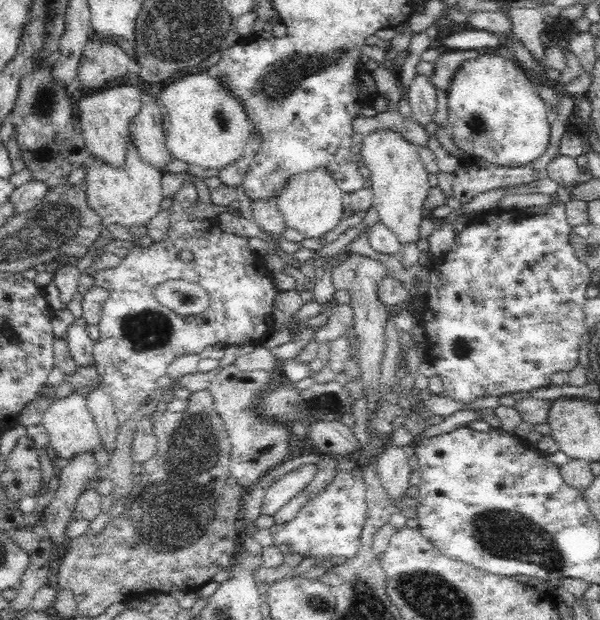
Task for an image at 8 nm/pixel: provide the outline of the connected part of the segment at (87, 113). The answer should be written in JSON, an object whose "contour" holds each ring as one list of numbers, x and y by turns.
{"contour":[[107,85,91,92,77,92,76,109,80,119,81,131,87,149,106,164,123,166,126,155,126,145,130,134,132,118,138,115,141,106,141,92,134,85]]}

